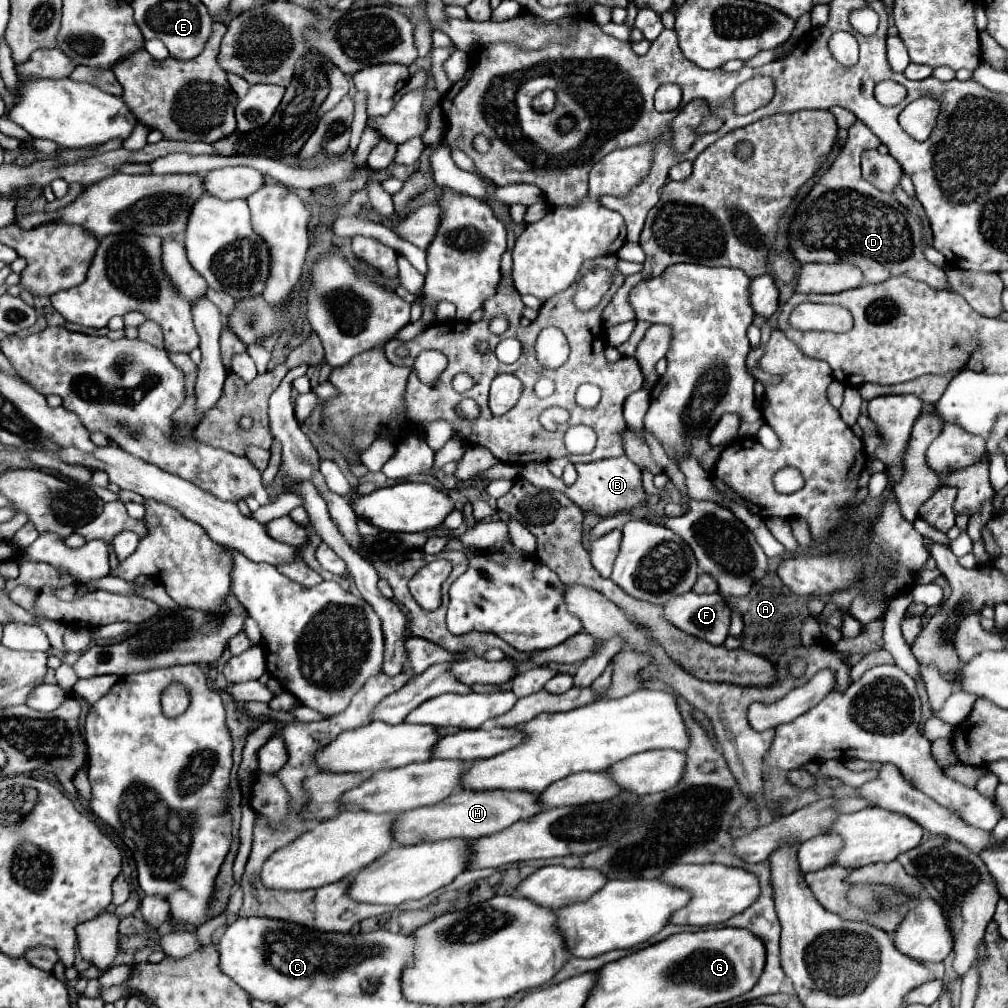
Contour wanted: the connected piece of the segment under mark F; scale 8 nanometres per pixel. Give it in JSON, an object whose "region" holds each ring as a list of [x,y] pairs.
{"region":[[[695,591],[665,603],[665,617],[675,627],[691,633],[711,645],[721,645],[731,623],[731,609],[719,593],[699,595]]]}

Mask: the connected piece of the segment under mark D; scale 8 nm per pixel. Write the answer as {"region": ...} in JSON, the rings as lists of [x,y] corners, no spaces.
{"region":[[[855,123],[849,129],[847,143],[831,167],[821,175],[809,195],[799,203],[793,215],[787,241],[789,251],[799,263],[847,263],[863,271],[865,283],[883,283],[885,279],[907,275],[925,281],[935,289],[947,289],[945,273],[931,265],[923,255],[921,221],[909,213],[893,195],[865,183],[859,169],[859,157],[867,149],[877,149],[881,141],[863,125]]]}

